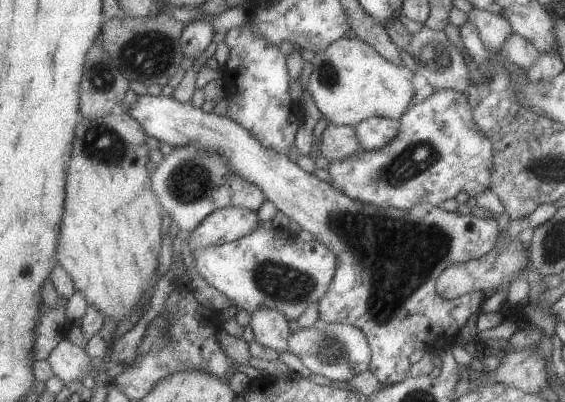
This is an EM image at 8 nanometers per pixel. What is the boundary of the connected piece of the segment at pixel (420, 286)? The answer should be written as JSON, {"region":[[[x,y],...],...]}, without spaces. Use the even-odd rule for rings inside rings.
{"region":[[[140,95],[132,107],[128,107],[127,114],[140,123],[147,136],[172,147],[192,145],[196,149],[222,155],[234,175],[258,187],[266,201],[270,201],[288,220],[298,223],[302,230],[311,233],[316,241],[320,241],[328,251],[334,253],[336,271],[324,297],[320,297],[317,303],[317,317],[324,323],[352,325],[362,331],[371,349],[367,370],[382,386],[400,383],[406,377],[411,366],[408,356],[413,350],[449,348],[468,317],[480,311],[484,296],[447,300],[435,296],[435,285],[446,265],[467,262],[494,249],[500,233],[493,217],[481,219],[472,214],[458,215],[427,203],[412,205],[406,210],[360,203],[350,199],[328,182],[318,180],[314,174],[302,170],[287,155],[276,153],[274,149],[264,149],[248,131],[226,116],[202,112],[190,102],[178,103],[171,95]]]}

